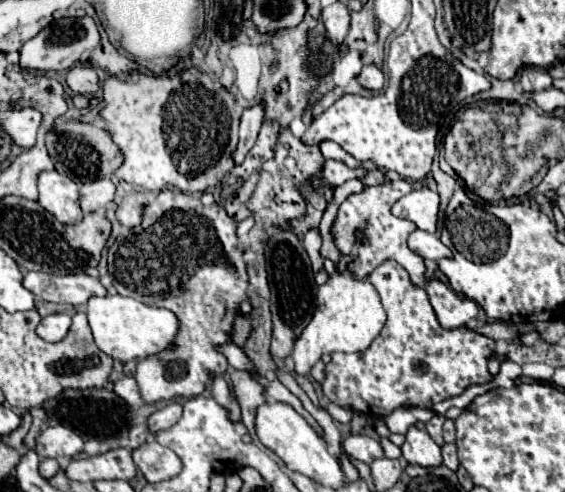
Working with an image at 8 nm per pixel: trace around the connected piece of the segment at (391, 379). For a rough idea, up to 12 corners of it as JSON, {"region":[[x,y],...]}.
{"region":[[399,262],[367,280],[387,322],[333,354],[323,392],[373,418],[493,380],[491,338],[441,328]]}

